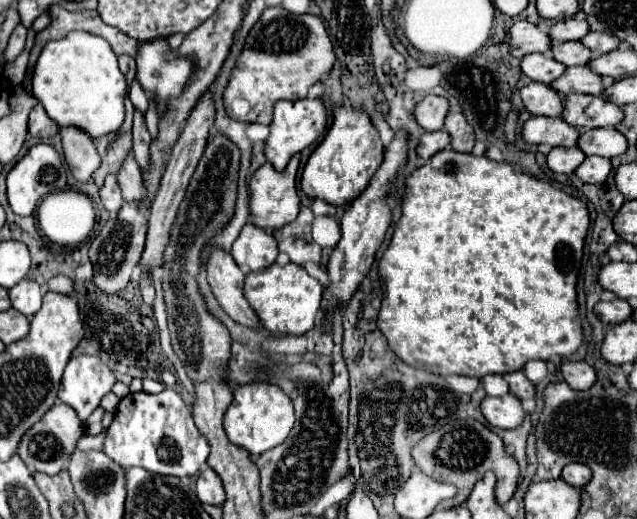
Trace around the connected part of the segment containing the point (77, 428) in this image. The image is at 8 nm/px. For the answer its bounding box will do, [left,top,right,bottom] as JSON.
[17,403,83,475]

